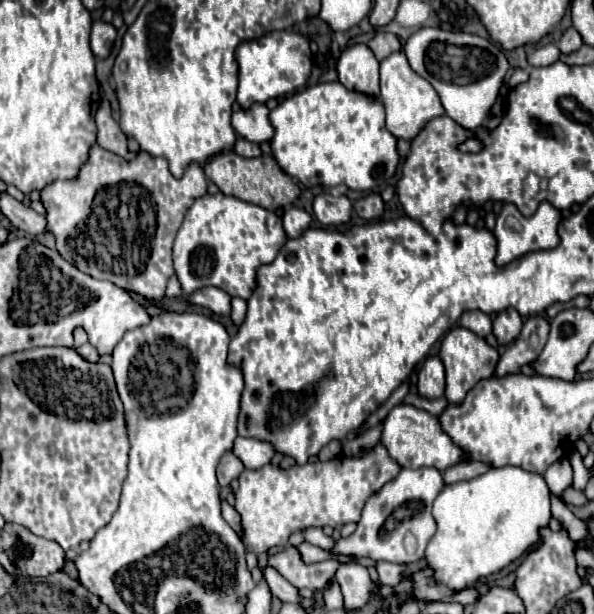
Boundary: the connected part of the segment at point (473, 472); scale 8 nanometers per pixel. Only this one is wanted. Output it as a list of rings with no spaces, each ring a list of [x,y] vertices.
[[[458,464],[458,466],[452,466],[452,468],[444,470],[442,476],[444,476],[446,484],[454,484],[454,482],[460,482],[460,480],[476,478],[490,468],[492,468],[490,464]]]

